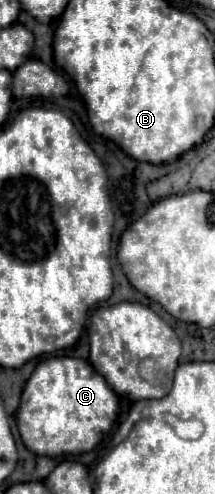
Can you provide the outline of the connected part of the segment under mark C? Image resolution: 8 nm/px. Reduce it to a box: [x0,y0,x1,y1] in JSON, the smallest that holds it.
[18,356,118,456]

